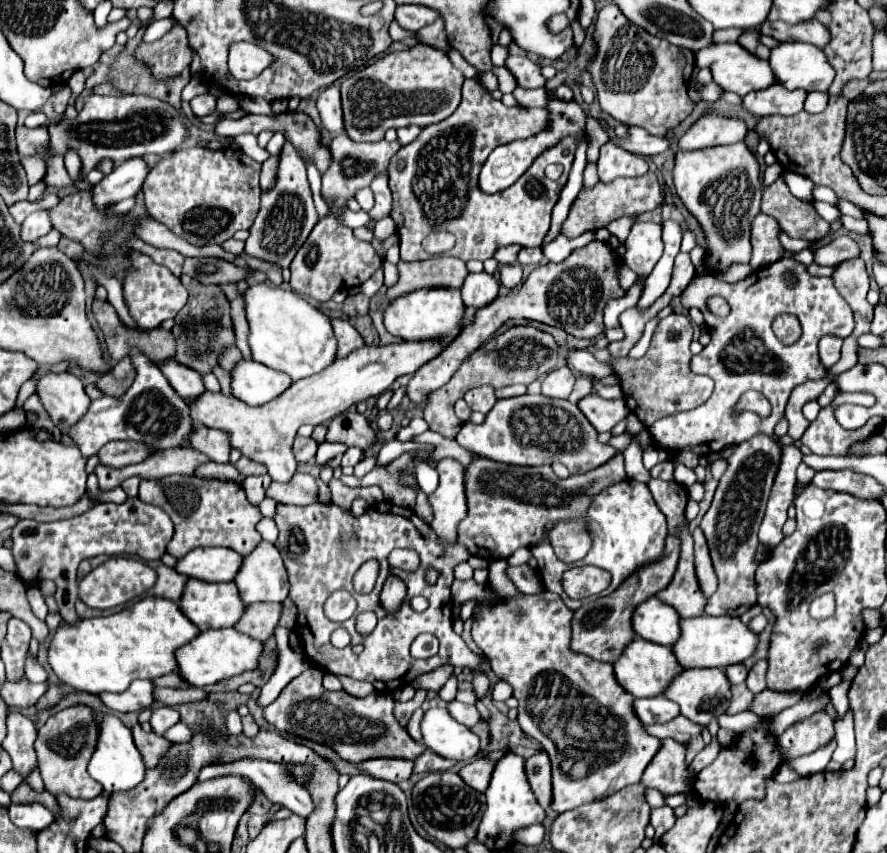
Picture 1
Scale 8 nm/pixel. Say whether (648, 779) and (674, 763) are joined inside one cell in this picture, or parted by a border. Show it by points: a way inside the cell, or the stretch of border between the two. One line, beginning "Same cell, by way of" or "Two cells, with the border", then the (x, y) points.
Same cell, by way of (659, 763)

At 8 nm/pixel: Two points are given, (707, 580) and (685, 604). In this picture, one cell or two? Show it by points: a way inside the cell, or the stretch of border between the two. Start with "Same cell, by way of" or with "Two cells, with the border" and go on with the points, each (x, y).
Two cells, with the border (691, 530), (694, 541), (696, 576), (703, 593), (710, 596)

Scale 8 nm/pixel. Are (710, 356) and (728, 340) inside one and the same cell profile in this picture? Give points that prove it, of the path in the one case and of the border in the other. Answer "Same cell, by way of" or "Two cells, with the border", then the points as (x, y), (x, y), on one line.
Same cell, by way of (719, 346)

